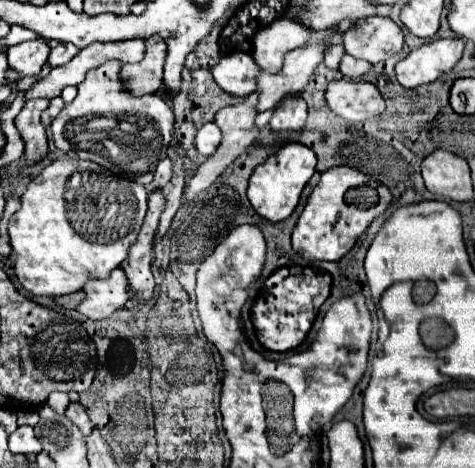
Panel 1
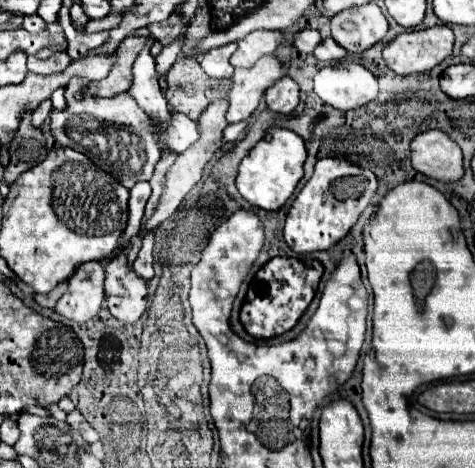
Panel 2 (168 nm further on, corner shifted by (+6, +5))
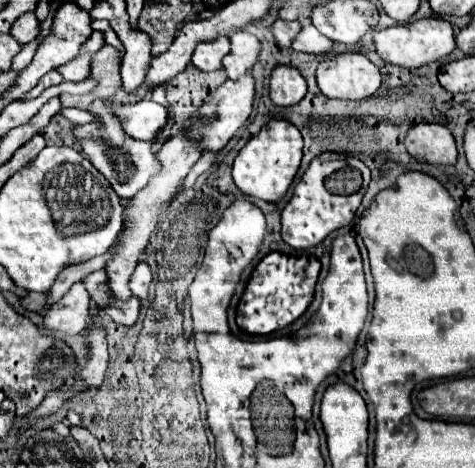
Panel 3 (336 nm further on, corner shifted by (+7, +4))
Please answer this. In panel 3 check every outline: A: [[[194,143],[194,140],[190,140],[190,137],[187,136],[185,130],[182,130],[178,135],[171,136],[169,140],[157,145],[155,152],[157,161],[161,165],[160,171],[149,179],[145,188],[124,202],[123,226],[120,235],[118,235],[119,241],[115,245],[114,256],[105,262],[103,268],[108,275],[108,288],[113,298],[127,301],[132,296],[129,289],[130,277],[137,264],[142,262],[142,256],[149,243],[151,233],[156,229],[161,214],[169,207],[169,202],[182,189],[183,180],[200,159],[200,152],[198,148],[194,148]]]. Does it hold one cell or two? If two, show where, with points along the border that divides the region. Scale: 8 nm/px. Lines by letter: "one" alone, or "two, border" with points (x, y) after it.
A: one

